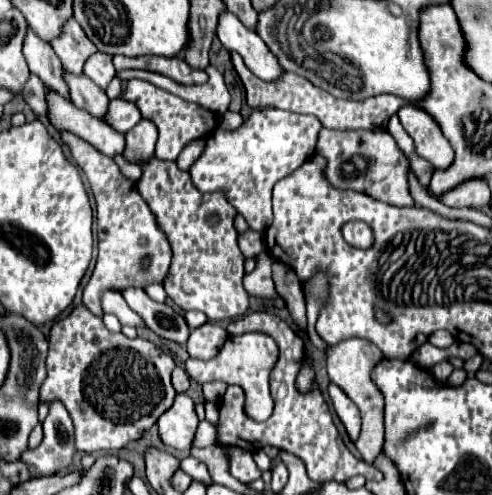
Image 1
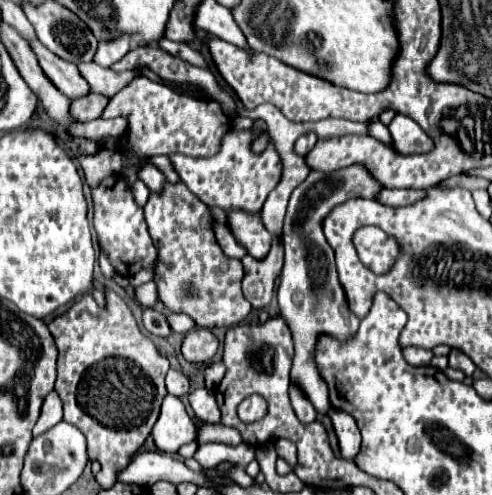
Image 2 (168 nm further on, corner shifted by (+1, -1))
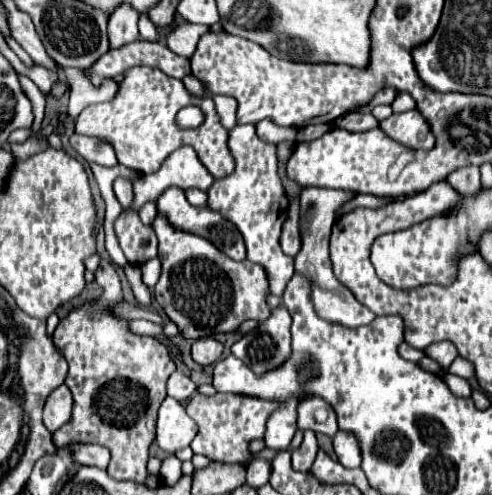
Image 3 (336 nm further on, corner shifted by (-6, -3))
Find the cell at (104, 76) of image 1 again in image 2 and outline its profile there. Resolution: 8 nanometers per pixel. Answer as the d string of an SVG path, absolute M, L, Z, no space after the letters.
M122 33L122 35L116 37L116 39L100 41L94 61L96 61L98 65L102 65L102 67L110 67L114 61L120 61L128 51L130 51L130 35Z

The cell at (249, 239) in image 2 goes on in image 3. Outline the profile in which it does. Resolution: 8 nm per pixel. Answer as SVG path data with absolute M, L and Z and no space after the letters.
M237 125L229 131L229 149L235 157L235 171L223 179L217 179L209 195L209 207L219 211L227 217L243 235L247 247L247 259L251 263L261 265L267 271L269 291L273 295L283 295L285 285L293 277L293 257L287 257L279 247L281 225L287 219L289 201L277 177L277 159L275 159L275 145L263 141L255 125Z

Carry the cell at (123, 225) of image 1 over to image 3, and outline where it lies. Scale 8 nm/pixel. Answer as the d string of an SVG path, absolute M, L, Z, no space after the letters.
M123 211L115 219L115 235L123 249L127 261L135 267L143 265L147 259L157 257L157 237L151 225L141 223L135 211Z

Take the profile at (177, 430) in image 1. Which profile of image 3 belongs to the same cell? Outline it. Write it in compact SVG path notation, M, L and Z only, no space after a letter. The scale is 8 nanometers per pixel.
M167 397L159 407L159 419L157 419L157 445L167 453L177 453L193 441L197 435L195 421L185 413L185 407L173 399Z

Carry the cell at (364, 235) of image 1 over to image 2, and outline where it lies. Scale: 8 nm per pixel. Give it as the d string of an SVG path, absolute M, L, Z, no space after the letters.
M362 227L354 235L354 245L358 249L360 261L374 273L388 273L400 257L400 243L396 237L384 233L378 227Z

